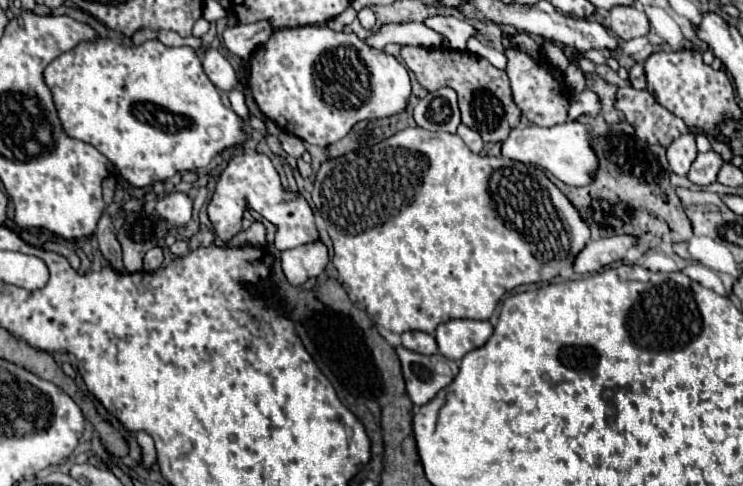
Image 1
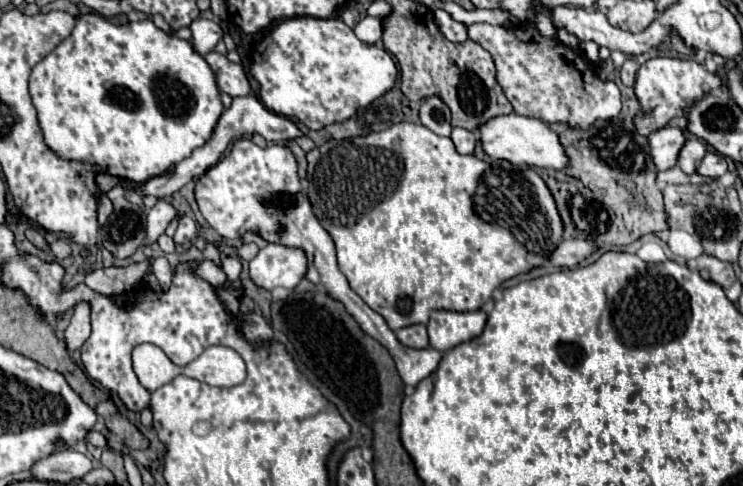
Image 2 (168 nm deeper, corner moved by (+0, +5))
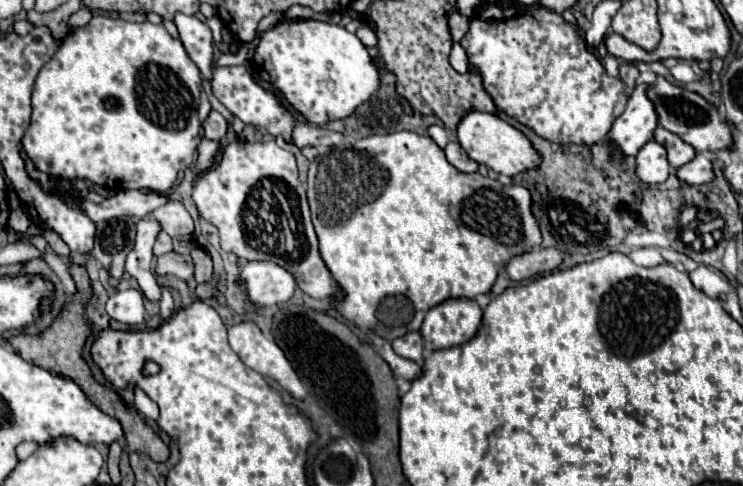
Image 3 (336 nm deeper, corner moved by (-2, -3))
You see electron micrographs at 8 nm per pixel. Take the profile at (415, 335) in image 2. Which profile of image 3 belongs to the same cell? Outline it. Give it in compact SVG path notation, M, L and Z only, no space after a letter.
M408 332L408 334L400 336L400 338L396 338L392 342L392 348L394 348L394 352L398 356L422 364L422 350L424 350L424 346L422 346L422 336L418 332Z

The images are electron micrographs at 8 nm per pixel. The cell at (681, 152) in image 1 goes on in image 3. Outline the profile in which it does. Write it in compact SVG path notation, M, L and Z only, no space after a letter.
M648 142L636 154L636 176L644 184L660 184L670 176L670 164L664 154L664 146Z

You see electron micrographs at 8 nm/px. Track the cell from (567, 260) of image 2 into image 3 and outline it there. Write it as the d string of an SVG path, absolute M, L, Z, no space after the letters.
M530 250L524 254L514 256L508 264L506 264L506 272L514 282L532 278L536 274L544 274L544 272L552 272L560 266L562 262L562 252L560 250Z

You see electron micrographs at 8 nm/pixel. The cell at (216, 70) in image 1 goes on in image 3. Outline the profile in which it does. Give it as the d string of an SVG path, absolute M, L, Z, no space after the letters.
M228 66L228 68L214 68L214 78L212 78L212 94L234 114L238 116L244 124L252 124L256 128L262 128L264 132L272 136L282 136L288 144L292 144L292 130L298 124L296 116L284 106L282 98L274 90L264 90L258 86L250 70L246 66Z

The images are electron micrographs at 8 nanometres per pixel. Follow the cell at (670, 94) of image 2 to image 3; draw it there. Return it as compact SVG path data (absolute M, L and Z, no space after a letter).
M640 84L604 140L616 144L624 156L634 156L646 142L652 140L652 130L656 126L658 120L652 110L652 102L646 98L646 84Z

